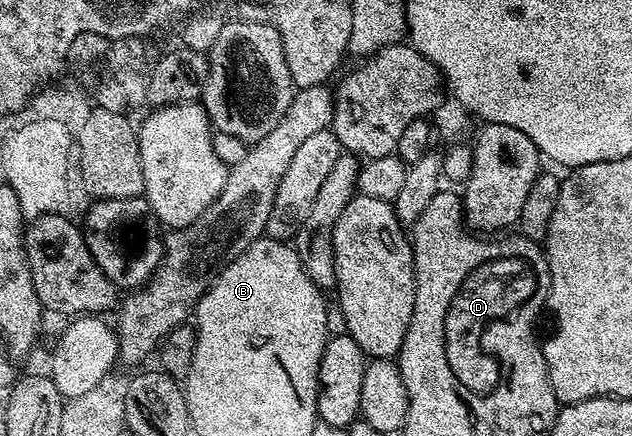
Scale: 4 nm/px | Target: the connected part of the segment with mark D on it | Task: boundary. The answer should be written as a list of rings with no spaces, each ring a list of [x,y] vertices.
[[[498,254],[477,262],[465,272],[453,292],[453,299],[446,303],[444,322],[441,325],[441,349],[444,350],[445,364],[453,364],[453,382],[455,388],[479,388],[489,390],[497,386],[503,370],[497,362],[487,362],[481,358],[487,344],[487,330],[499,330],[509,322],[509,326],[517,324],[517,254]]]

